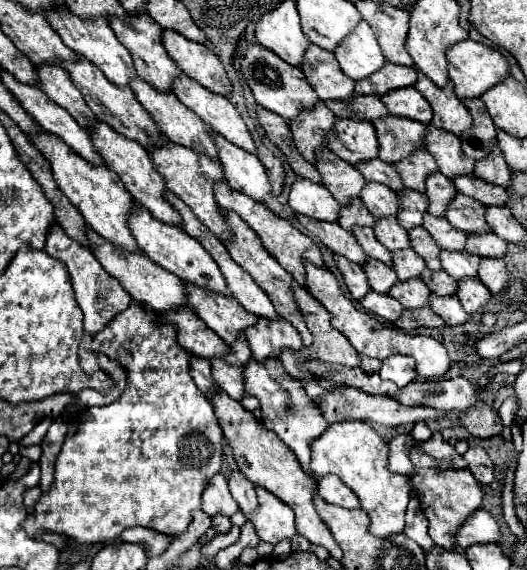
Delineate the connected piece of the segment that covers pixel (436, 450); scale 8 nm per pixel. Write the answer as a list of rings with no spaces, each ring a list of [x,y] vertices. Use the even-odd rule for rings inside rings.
[[[434,433],[434,437],[426,443],[418,443],[418,447],[428,453],[430,457],[438,459],[442,463],[442,467],[456,467],[456,469],[466,469],[466,461],[462,459],[462,455],[456,453],[456,449],[452,445],[448,445],[440,433]]]

